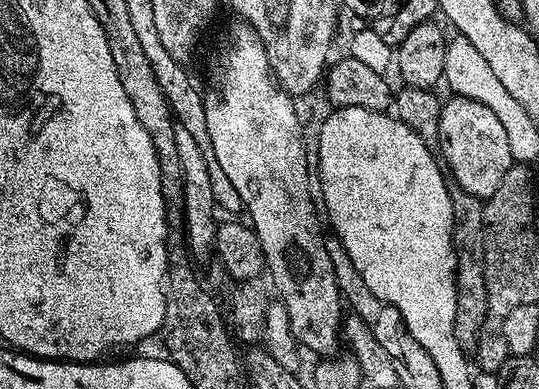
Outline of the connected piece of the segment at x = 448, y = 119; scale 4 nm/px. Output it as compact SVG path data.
M453 95L451 99L445 99L440 106L439 155L455 184L470 194L486 198L494 194L498 186L502 186L506 170L510 170L514 163L510 146L506 143L506 129L490 109L482 106L482 102L474 102L474 98L458 95Z

